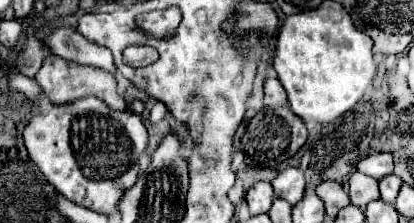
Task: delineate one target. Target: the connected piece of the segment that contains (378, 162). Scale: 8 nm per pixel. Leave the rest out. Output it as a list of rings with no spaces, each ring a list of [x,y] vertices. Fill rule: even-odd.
[[[380,152],[380,154],[370,154],[366,158],[362,158],[358,162],[358,172],[364,172],[368,176],[374,176],[376,180],[392,174],[394,170],[394,162],[392,162],[392,154],[390,152]]]

